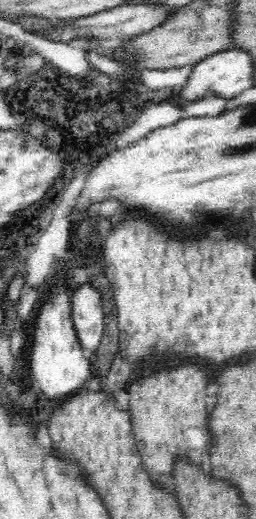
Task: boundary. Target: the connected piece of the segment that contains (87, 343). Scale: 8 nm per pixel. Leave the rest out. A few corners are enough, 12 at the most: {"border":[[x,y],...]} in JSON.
{"border":[[72,293],[72,325],[80,347],[94,354],[104,332],[100,293]]}

